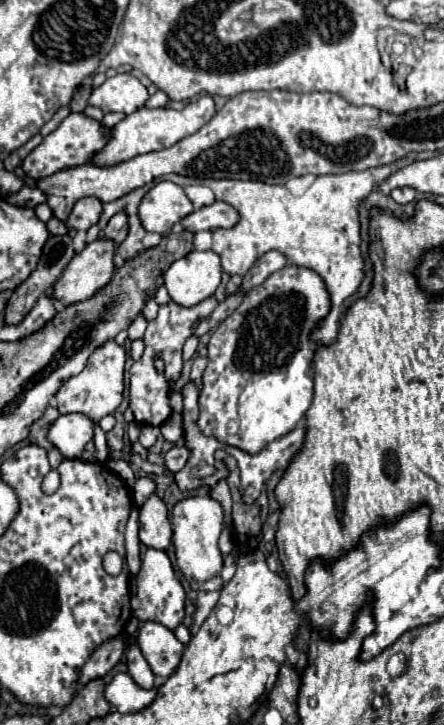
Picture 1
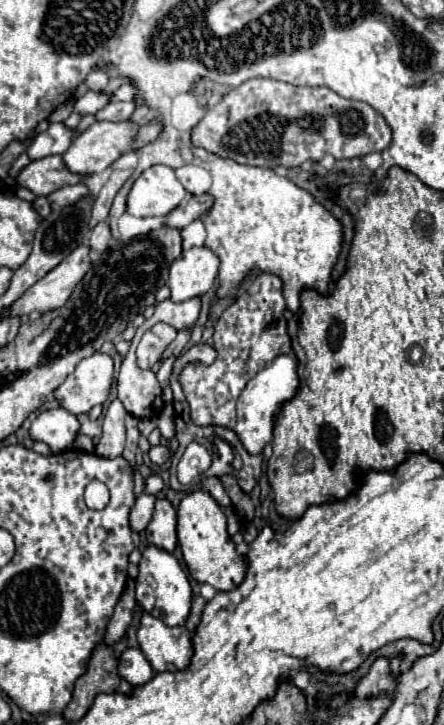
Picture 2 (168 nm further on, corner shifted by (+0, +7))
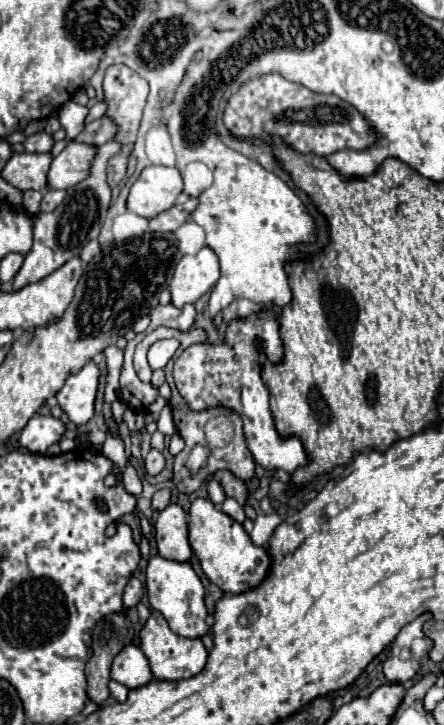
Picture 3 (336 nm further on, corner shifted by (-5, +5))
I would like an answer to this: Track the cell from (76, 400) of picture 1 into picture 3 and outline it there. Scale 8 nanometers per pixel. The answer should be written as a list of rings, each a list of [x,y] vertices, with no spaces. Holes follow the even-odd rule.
[[[89,362],[79,372],[71,374],[65,380],[63,390],[57,392],[59,406],[77,426],[93,418],[97,388],[99,388],[99,366],[95,362]]]

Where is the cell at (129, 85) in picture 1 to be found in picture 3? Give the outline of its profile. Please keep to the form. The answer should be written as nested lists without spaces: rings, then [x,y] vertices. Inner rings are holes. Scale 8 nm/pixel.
[[[69,100],[67,104],[61,106],[59,120],[61,120],[61,126],[67,132],[67,140],[73,140],[85,128],[87,114],[89,114],[89,108],[87,106],[79,106],[73,100]]]

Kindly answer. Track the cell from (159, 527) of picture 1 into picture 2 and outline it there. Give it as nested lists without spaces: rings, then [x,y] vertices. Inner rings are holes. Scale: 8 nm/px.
[[[166,498],[156,500],[154,516],[146,528],[148,544],[162,548],[166,552],[174,552],[178,538],[176,538],[176,510]]]

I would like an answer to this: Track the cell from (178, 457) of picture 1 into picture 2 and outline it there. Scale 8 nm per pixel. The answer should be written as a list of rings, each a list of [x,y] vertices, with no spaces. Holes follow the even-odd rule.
[[[152,446],[152,448],[150,448],[150,452],[148,452],[148,456],[150,456],[152,464],[158,464],[158,466],[162,466],[162,464],[168,460],[168,456],[170,456],[170,450],[168,450],[166,446]]]

